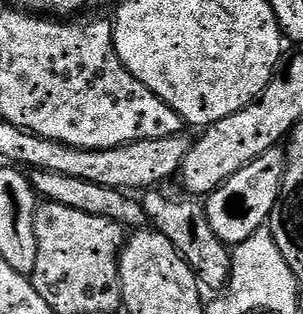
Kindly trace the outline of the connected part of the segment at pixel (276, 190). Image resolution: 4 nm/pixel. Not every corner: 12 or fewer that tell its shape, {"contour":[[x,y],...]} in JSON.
{"contour":[[272,147],[204,200],[215,237],[246,241],[281,196]]}

